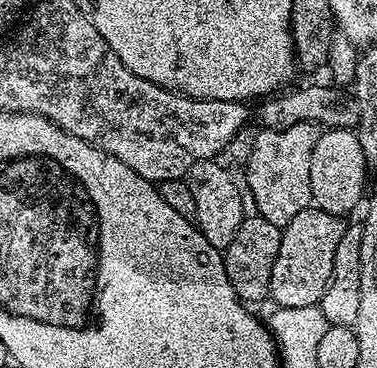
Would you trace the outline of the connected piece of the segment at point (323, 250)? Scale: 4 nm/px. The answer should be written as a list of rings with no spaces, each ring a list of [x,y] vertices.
[[[310,206],[303,209],[286,228],[281,229],[279,258],[271,270],[271,286],[268,299],[278,308],[311,308],[320,305],[323,294],[331,282],[331,270],[335,266],[335,249],[343,238],[346,221],[342,217]]]

